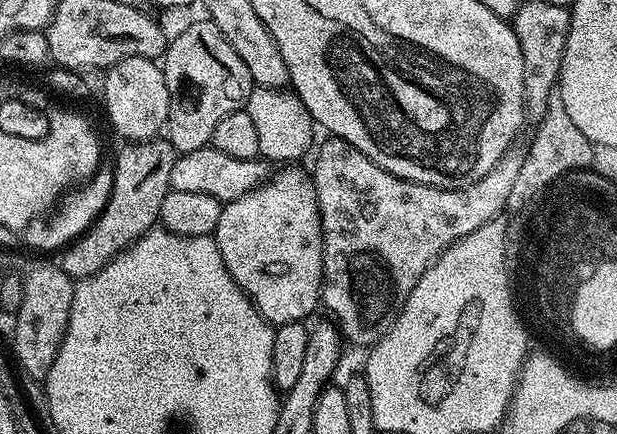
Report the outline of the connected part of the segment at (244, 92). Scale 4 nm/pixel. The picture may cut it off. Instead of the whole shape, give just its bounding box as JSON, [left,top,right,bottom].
[161,17,253,153]

